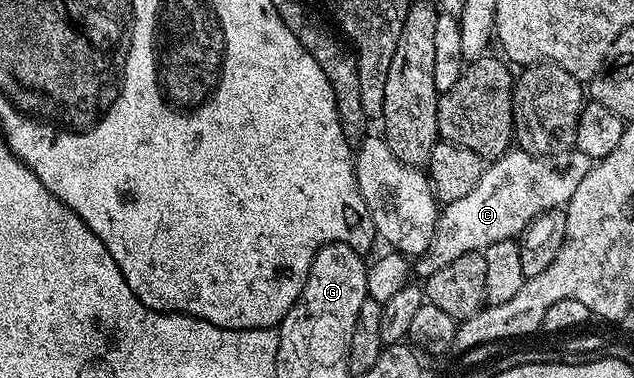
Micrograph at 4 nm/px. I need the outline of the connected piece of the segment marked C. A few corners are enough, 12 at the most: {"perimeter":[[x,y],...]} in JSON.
{"perimeter":[[513,148],[439,210],[414,265],[519,238],[581,174]]}

